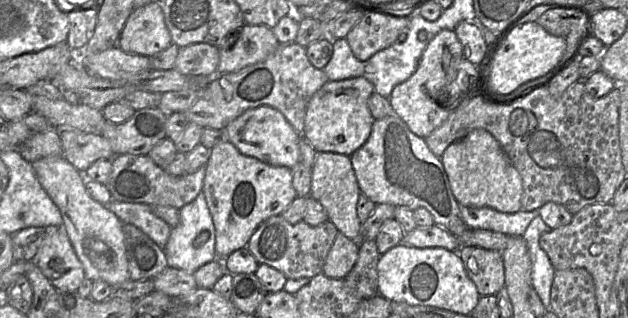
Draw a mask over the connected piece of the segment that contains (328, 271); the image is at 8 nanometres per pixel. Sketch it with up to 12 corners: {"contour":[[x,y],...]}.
{"contour":[[339,232],[323,273],[343,279],[357,261],[359,243]]}

